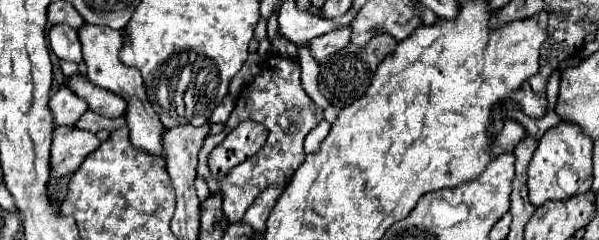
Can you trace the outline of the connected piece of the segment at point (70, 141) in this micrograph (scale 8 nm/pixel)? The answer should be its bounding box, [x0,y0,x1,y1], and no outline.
[50,127,100,179]

